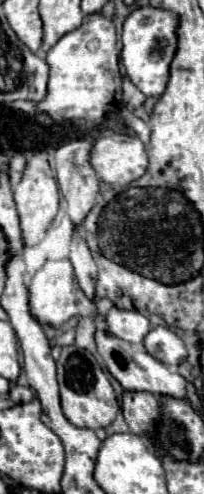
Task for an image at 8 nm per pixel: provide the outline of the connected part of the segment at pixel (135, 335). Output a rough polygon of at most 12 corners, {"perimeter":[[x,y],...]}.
{"perimeter":[[113,307],[105,315],[111,335],[135,345],[151,329],[139,311]]}

